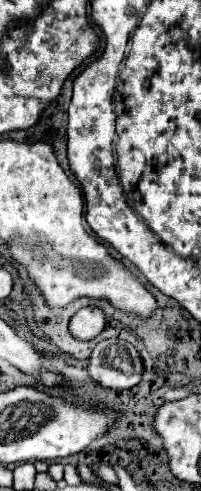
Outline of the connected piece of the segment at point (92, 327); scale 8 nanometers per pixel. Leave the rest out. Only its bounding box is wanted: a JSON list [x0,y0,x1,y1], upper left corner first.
[69,306,107,340]

